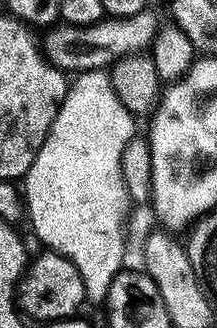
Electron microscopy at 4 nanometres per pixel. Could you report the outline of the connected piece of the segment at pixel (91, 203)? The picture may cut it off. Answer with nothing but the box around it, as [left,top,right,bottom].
[24,69,136,303]

